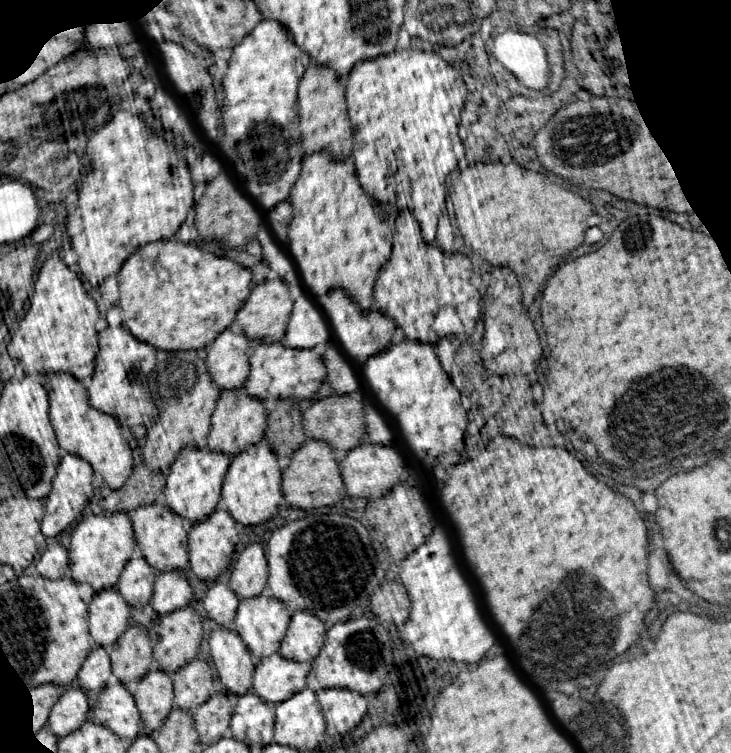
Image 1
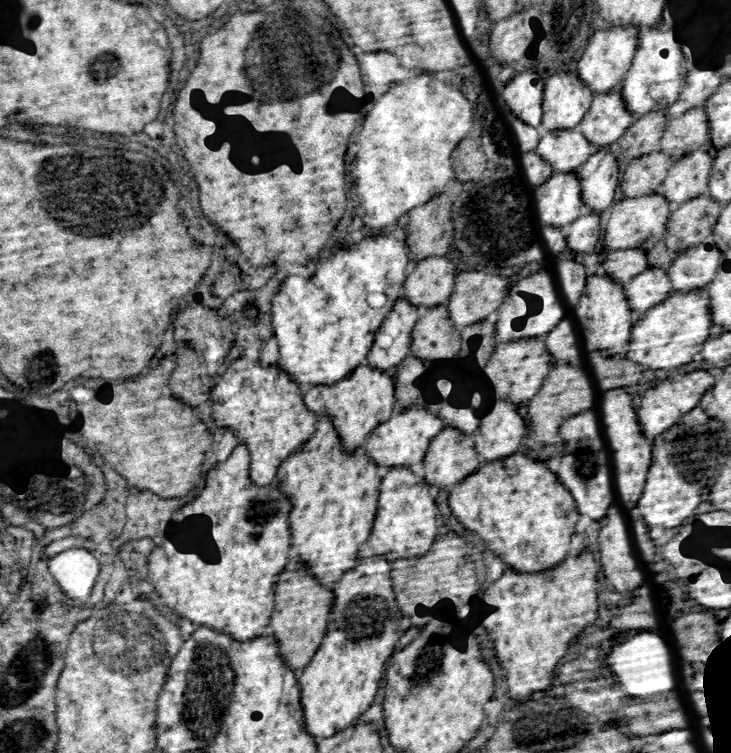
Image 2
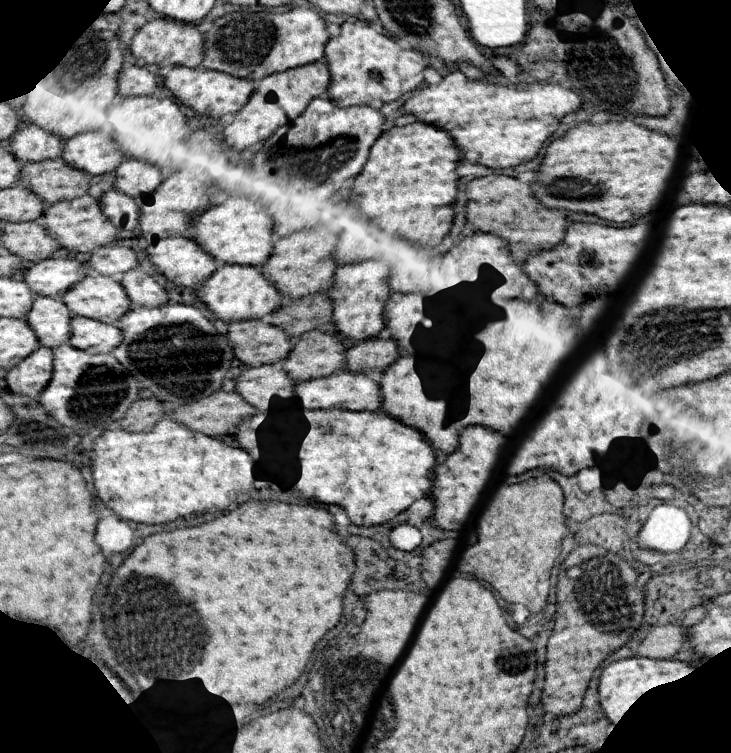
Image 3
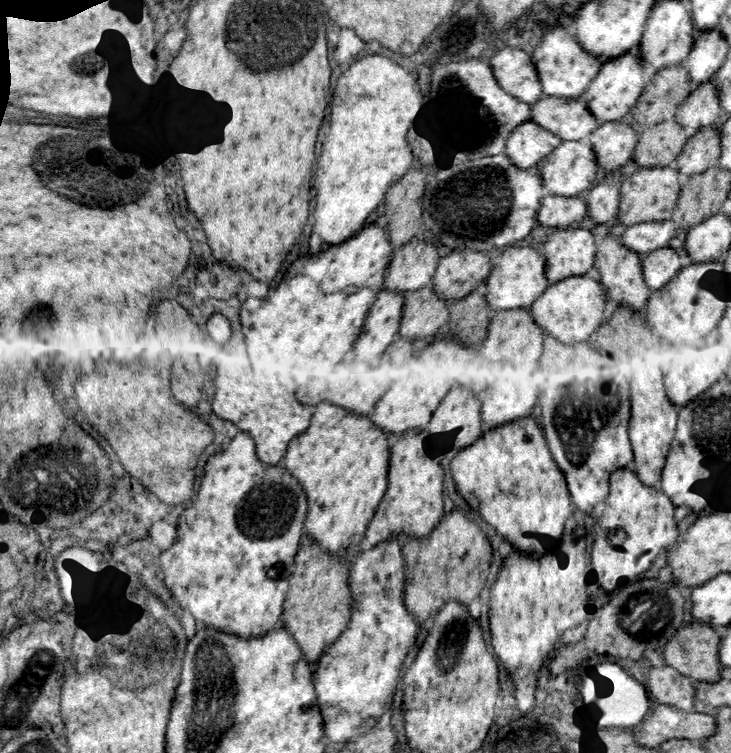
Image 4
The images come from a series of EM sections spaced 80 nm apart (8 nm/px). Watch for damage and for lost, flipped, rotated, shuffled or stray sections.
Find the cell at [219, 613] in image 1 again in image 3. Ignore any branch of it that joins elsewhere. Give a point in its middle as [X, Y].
[110, 260]

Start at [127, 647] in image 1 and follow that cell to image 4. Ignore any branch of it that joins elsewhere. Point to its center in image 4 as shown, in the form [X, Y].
[701, 197]

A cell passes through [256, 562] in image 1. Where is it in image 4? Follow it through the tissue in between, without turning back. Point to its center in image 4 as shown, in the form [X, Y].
[558, 212]

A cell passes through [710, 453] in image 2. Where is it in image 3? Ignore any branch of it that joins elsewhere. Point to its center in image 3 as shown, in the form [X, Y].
[258, 44]

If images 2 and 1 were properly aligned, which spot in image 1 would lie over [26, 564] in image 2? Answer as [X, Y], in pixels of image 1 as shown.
[582, 66]

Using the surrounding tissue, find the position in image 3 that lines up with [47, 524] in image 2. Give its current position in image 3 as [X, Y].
[637, 573]

